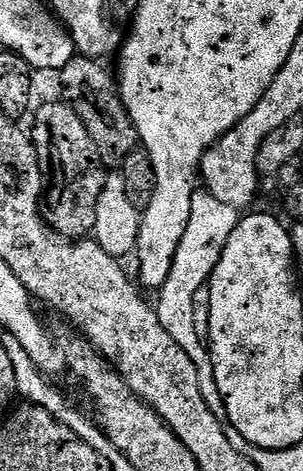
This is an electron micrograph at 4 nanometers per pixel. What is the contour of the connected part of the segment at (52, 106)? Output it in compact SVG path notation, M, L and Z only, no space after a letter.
M62 100L56 102L47 102L39 111L36 109L35 114L35 134L33 130L33 141L35 143L35 155L39 158L39 168L43 171L43 188L41 195L41 213L46 220L47 225L55 230L62 238L70 238L72 240L83 240L88 236L94 235L95 225L97 224L97 200L103 191L103 185L109 181L108 171L105 169L101 156L97 156L97 148L93 144L93 140L89 136L89 132L85 132L85 124L81 124L81 116L77 116L77 112L73 112L73 108Z

